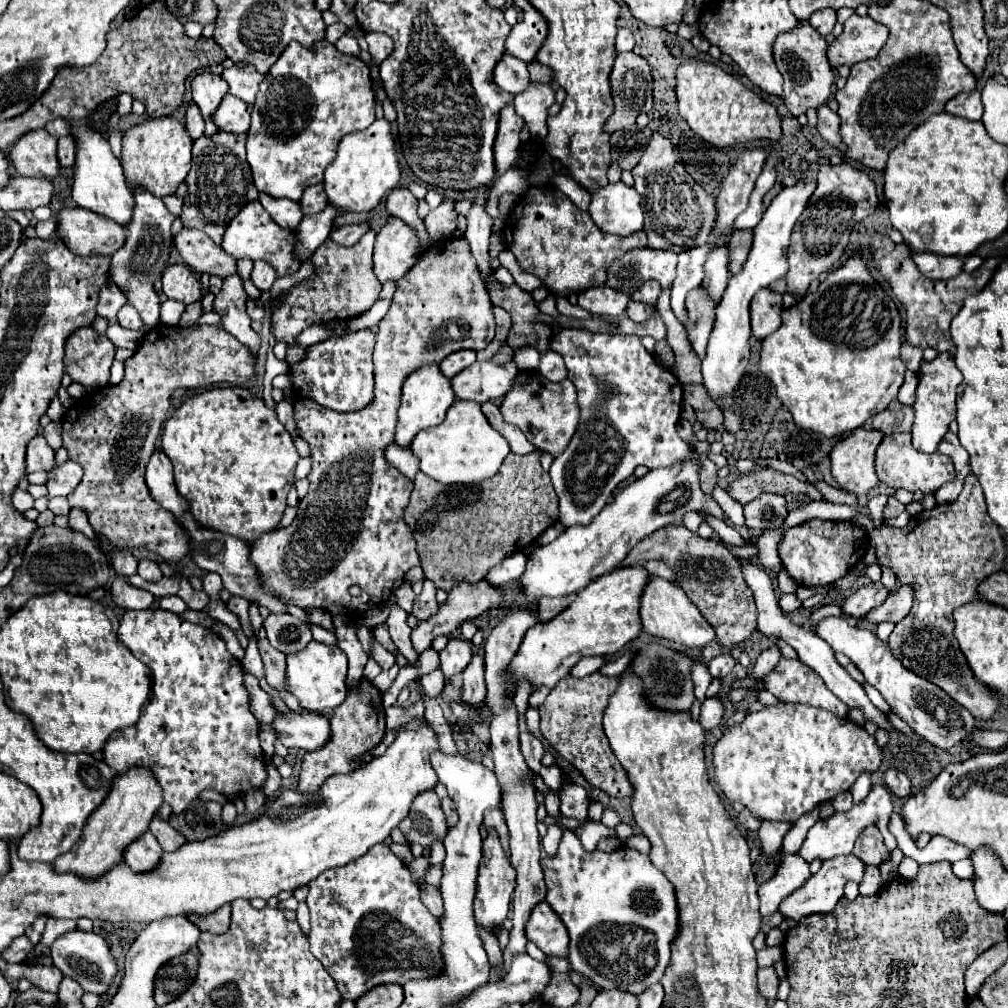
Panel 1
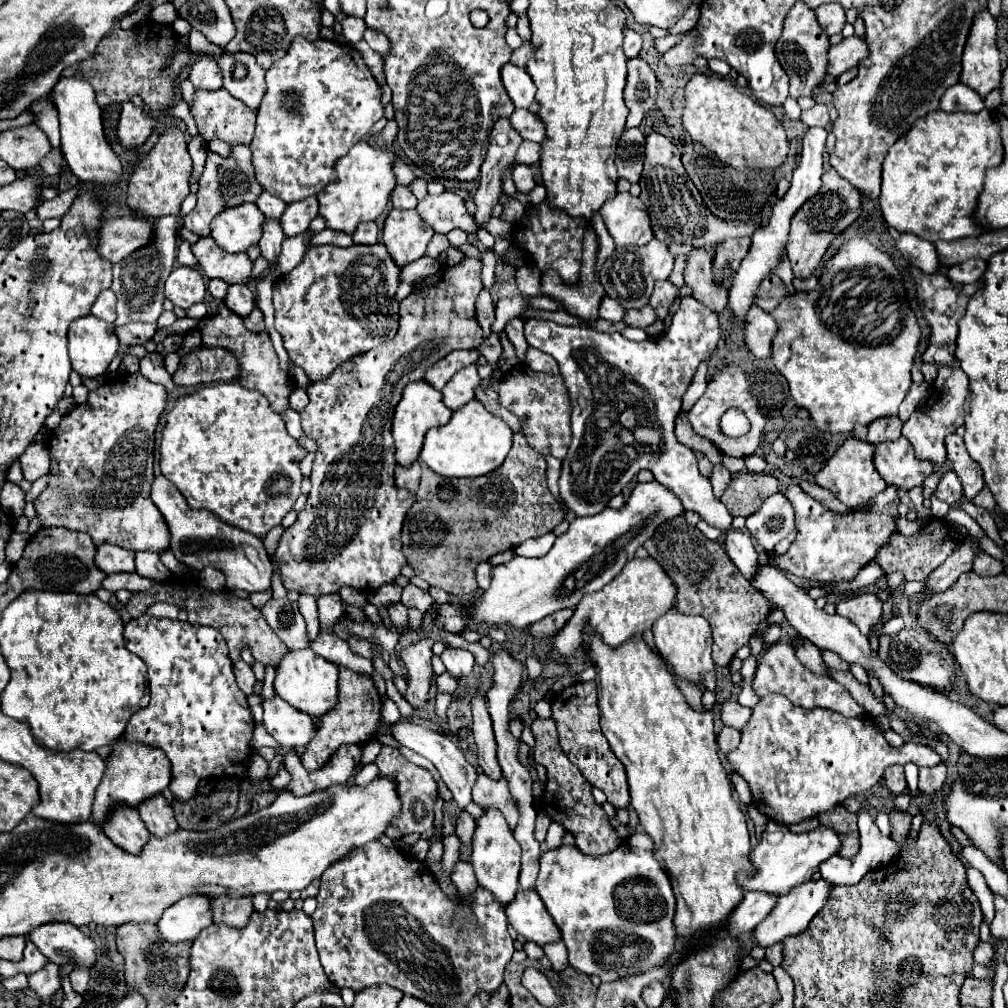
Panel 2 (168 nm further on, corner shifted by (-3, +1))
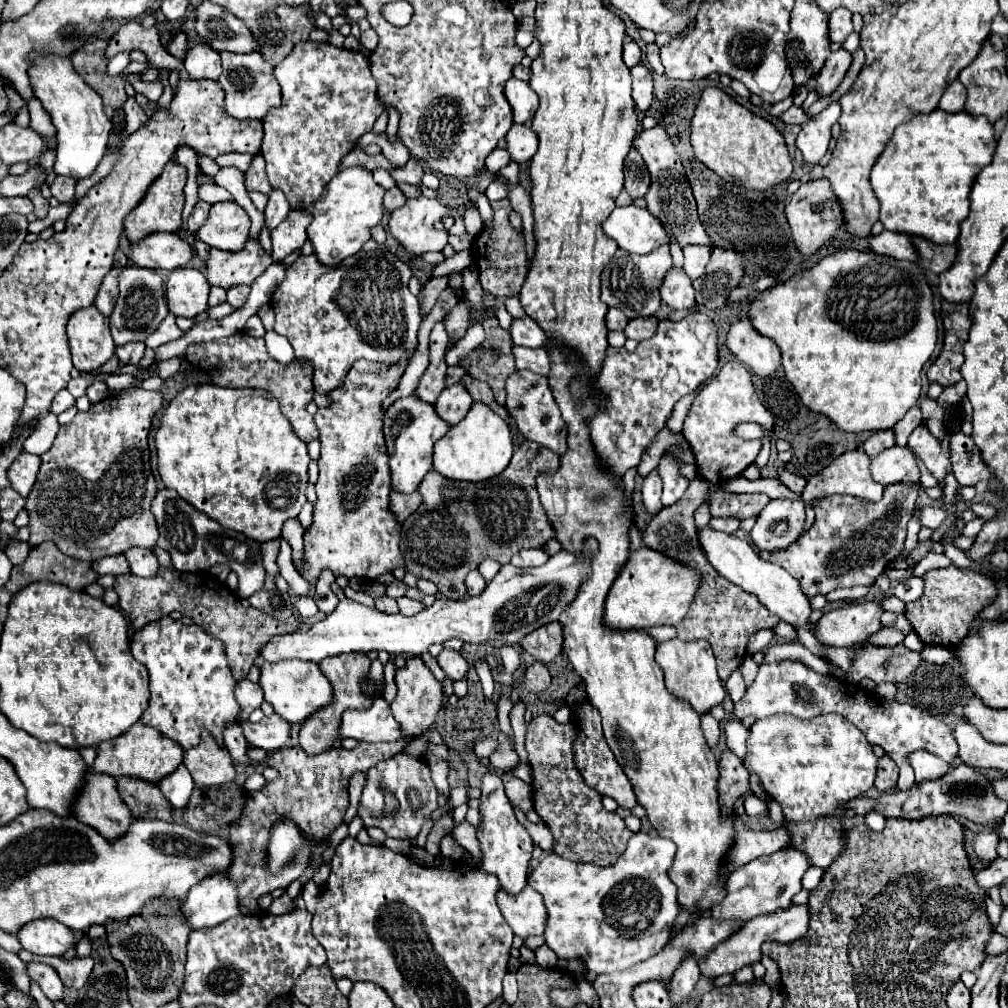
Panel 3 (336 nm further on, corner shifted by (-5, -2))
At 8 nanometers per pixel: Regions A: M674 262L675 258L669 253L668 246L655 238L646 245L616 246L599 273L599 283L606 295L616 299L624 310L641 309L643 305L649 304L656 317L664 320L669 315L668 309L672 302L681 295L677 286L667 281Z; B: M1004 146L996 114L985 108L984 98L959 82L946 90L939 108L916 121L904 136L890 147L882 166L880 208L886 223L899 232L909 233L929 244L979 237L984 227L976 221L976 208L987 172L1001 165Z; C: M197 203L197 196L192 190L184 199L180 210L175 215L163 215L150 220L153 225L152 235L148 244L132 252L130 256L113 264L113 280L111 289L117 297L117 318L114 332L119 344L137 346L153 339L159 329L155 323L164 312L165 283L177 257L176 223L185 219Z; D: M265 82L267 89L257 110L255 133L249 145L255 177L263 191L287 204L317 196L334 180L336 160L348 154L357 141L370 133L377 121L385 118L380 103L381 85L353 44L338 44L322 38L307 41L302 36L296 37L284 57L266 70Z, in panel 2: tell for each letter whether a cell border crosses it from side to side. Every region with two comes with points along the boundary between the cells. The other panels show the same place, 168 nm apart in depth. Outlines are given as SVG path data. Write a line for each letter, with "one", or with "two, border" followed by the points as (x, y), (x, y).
A: two, border (666, 280), (659, 279), (653, 285), (648, 299), (649, 303)
B: two, border (939, 108), (948, 112), (961, 111), (972, 113), (985, 108)
C: two, border (154, 322), (131, 321), (115, 326)
D: one

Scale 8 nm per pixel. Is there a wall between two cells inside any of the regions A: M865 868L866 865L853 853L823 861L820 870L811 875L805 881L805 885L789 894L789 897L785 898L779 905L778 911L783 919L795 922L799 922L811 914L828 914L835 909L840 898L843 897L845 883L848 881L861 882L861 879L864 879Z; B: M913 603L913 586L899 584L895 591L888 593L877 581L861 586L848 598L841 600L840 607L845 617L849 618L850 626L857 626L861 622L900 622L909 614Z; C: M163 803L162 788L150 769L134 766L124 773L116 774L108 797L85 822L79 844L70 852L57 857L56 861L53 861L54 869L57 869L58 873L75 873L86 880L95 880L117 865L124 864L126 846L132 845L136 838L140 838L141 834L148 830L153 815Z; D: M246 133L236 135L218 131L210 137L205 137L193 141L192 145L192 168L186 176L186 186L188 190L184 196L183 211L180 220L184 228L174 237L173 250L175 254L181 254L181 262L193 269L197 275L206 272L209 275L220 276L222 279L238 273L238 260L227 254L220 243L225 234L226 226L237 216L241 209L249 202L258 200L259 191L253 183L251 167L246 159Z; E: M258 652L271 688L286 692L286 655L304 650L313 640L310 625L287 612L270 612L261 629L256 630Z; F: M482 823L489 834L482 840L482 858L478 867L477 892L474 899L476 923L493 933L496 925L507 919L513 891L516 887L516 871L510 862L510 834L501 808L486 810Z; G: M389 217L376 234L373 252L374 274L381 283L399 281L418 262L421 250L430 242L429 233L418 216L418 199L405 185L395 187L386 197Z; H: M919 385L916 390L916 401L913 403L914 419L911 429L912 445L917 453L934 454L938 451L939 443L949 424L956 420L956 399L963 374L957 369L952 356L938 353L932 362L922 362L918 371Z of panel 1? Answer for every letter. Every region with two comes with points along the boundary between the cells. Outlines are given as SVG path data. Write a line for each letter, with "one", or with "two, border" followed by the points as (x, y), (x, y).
A: one
B: two, border (888, 593), (883, 602), (871, 609), (859, 620), (854, 617), (849, 618)
C: one
D: two, border (184, 227), (203, 230), (219, 244)
E: two, border (262, 626), (268, 641), (286, 654)
F: two, border (488, 828), (491, 827), (495, 830), (502, 847), (508, 854)
G: two, border (389, 215), (399, 217), (416, 232), (417, 245), (421, 249)
H: one

